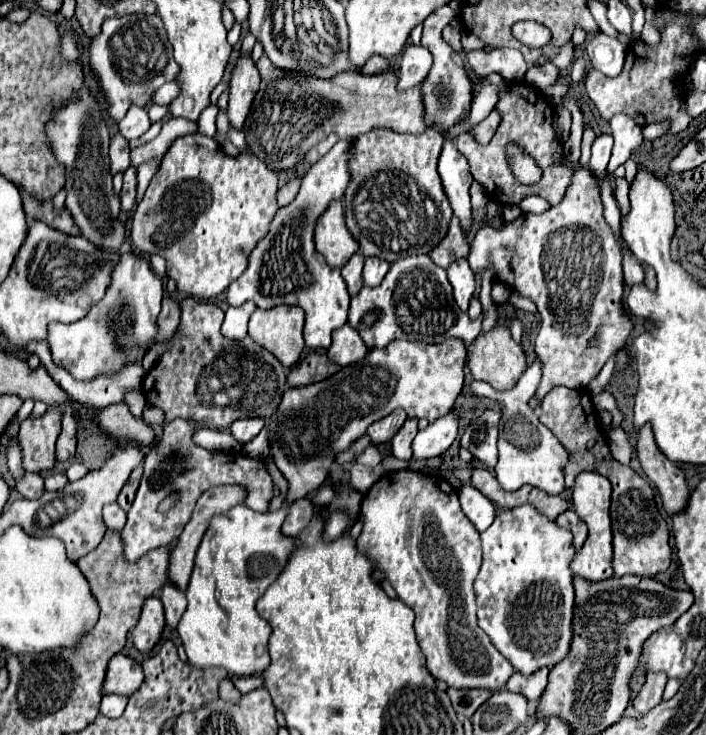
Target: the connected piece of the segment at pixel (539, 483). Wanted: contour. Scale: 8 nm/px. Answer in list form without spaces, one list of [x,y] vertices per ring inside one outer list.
[[[535,361],[517,381],[517,389],[509,393],[495,391],[488,383],[473,381],[471,391],[477,395],[491,397],[501,407],[501,421],[499,421],[499,461],[495,465],[495,475],[499,485],[505,491],[517,491],[523,485],[537,487],[549,495],[559,495],[563,487],[563,465],[567,463],[567,451],[559,445],[557,437],[539,421],[535,411],[529,407],[529,399],[535,393],[535,385],[539,383],[539,361]]]

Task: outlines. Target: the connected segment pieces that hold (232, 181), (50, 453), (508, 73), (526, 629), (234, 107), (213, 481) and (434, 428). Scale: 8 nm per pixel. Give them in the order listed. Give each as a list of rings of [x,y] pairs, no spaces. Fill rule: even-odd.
[[[201,133],[179,137],[169,147],[169,151],[165,153],[159,171],[153,175],[153,179],[151,179],[151,183],[147,187],[145,197],[143,197],[143,201],[137,207],[137,213],[133,217],[133,227],[131,227],[131,243],[133,243],[133,247],[139,249],[141,253],[147,253],[147,255],[151,255],[151,253],[161,255],[167,261],[167,277],[177,283],[179,293],[191,295],[195,299],[211,299],[211,297],[217,297],[219,293],[223,293],[247,269],[251,251],[267,235],[269,223],[273,221],[273,217],[275,217],[275,213],[279,209],[277,207],[277,199],[275,199],[275,193],[277,193],[277,175],[271,169],[267,169],[267,165],[263,165],[261,159],[257,159],[253,153],[241,153],[239,157],[223,157],[223,155],[225,155],[225,151],[221,149],[221,145],[213,137],[205,137]]]
[[[49,407],[41,417],[27,417],[19,429],[23,471],[41,473],[55,465],[55,441],[61,431],[61,409]]]
[[[479,49],[469,51],[467,61],[477,77],[487,77],[491,73],[501,75],[507,83],[517,83],[527,71],[523,55],[515,49]]]
[[[531,505],[499,511],[493,525],[481,533],[483,565],[473,583],[477,599],[479,627],[489,635],[493,645],[511,661],[515,671],[523,675],[535,673],[541,667],[553,667],[563,659],[561,645],[571,643],[571,621],[575,607],[573,575],[569,563],[575,557],[573,537],[569,529],[561,529]]]
[[[251,53],[241,55],[231,71],[229,81],[229,107],[227,117],[235,129],[243,127],[243,121],[249,113],[255,93],[259,91],[259,69],[251,59]]]
[[[175,419],[171,423],[165,423],[161,437],[155,441],[153,449],[145,455],[143,463],[145,471],[141,477],[141,485],[137,489],[133,507],[127,513],[127,525],[121,531],[121,537],[125,541],[127,561],[137,561],[145,553],[173,543],[183,531],[183,525],[189,521],[195,501],[209,487],[241,485],[247,491],[243,503],[253,511],[267,513],[269,501],[273,499],[273,481],[265,469],[263,459],[253,459],[245,453],[223,453],[223,451],[203,449],[193,443],[195,431],[197,431],[195,425],[191,425],[185,419]],[[173,491],[179,495],[177,503],[167,513],[159,513],[157,505]]]
[[[453,409],[447,415],[433,421],[427,429],[419,431],[413,439],[413,459],[431,459],[443,455],[457,437],[459,411]]]

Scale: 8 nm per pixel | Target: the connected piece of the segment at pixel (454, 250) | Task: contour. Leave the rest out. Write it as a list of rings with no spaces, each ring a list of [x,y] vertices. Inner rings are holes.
[[[453,216],[445,239],[429,253],[429,257],[437,267],[447,269],[447,265],[451,265],[451,261],[467,257],[469,250],[469,243],[465,241],[463,231],[459,229],[459,219]]]

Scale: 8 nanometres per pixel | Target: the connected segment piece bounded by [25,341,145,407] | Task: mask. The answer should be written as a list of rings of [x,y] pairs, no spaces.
[[[31,341],[29,345],[25,345],[25,351],[27,351],[27,353],[33,353],[33,355],[39,355],[41,365],[43,365],[45,371],[61,385],[61,389],[67,391],[77,403],[89,405],[89,407],[109,407],[109,405],[113,405],[113,403],[121,403],[125,391],[127,391],[127,389],[133,389],[133,387],[141,387],[143,377],[145,377],[145,371],[143,371],[143,367],[141,367],[141,363],[137,363],[137,365],[127,365],[127,367],[123,367],[123,371],[117,371],[117,373],[107,375],[107,377],[97,377],[97,379],[91,379],[91,381],[75,381],[69,373],[65,373],[63,369],[59,369],[59,367],[51,361],[51,355],[47,353],[47,343],[45,343],[45,341],[41,341],[41,343]]]

